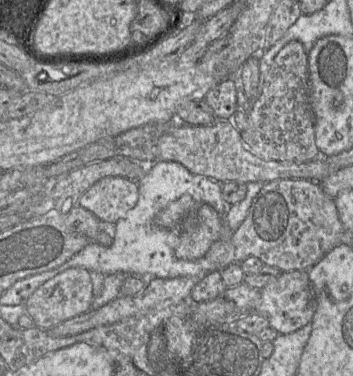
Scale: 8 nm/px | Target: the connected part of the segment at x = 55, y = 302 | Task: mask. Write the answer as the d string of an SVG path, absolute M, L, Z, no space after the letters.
M82 267L69 268L40 285L24 304L34 326L49 330L59 323L88 312L93 301L91 272Z

